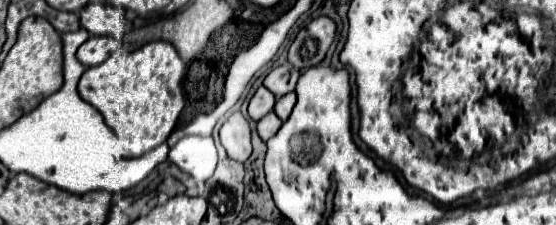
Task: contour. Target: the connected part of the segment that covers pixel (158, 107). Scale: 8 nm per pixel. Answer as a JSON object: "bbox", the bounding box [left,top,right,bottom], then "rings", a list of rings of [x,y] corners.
{"bbox":[79,42,187,156],"rings":[[[149,42],[127,56],[115,52],[103,64],[85,70],[79,80],[79,94],[101,112],[105,124],[119,138],[125,138],[131,152],[139,156],[163,144],[177,127],[186,101],[182,82],[187,68],[169,42]]]}

